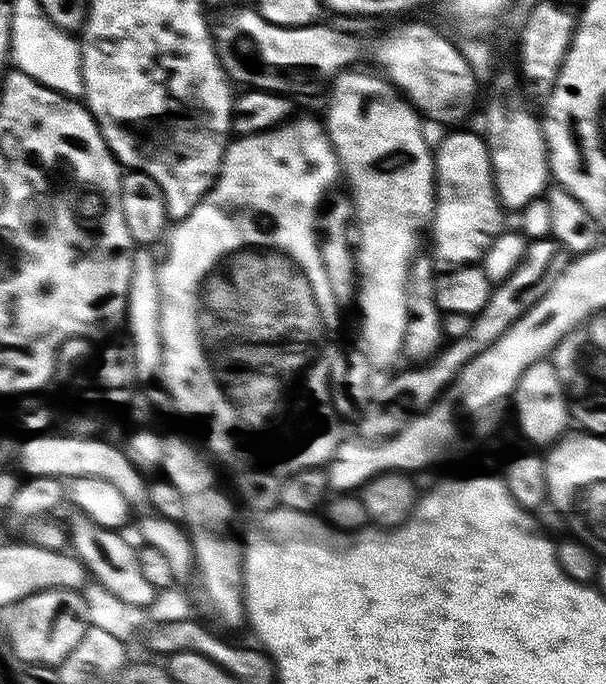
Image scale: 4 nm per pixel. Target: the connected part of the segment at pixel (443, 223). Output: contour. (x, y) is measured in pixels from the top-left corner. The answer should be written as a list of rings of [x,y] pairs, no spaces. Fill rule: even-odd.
[[[452,132],[440,145],[434,148],[436,166],[436,203],[434,215],[430,221],[432,240],[436,243],[436,252],[448,263],[448,266],[472,266],[483,261],[488,248],[505,227],[505,209],[496,193],[496,179],[492,177],[492,159],[488,153],[488,142],[476,132]]]

